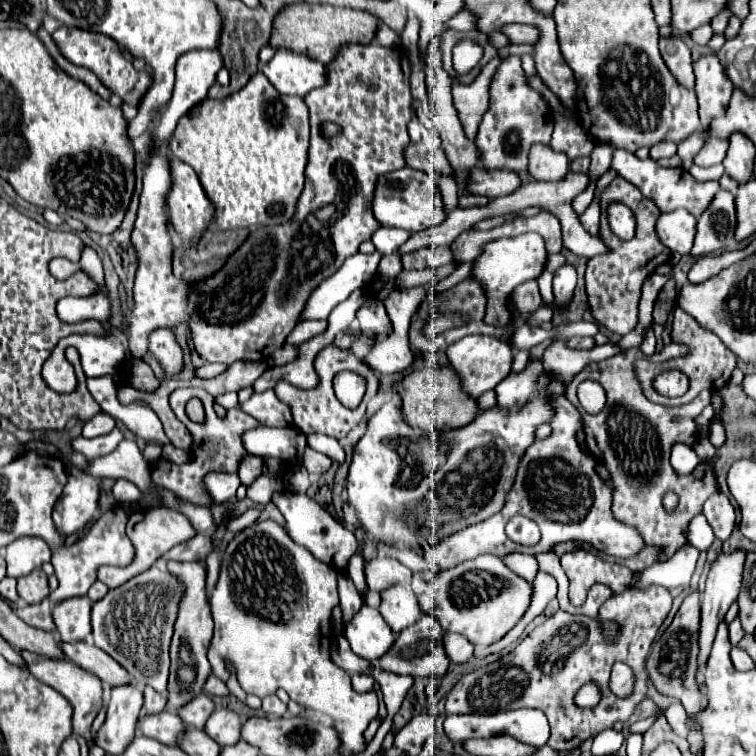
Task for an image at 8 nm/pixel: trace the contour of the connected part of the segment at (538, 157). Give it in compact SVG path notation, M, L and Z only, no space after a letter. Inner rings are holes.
M533 145L529 153L529 175L537 181L559 181L569 171L565 153L553 151L549 145Z

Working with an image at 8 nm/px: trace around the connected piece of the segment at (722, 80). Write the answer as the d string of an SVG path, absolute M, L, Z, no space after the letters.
M715 53L703 55L693 65L695 69L695 93L699 99L699 117L701 125L707 127L711 119L725 113L725 107L729 105L729 97L733 93L733 83L729 77L725 77L725 71L721 69L719 57Z

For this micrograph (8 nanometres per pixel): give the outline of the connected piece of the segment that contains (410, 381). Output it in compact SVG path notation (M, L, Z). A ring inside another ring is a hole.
M441 367L441 369L421 369L413 371L401 381L405 393L403 393L403 415L409 425L417 425L421 429L457 429L473 421L479 413L477 399L469 397L465 391L461 391L461 377L457 377L455 369Z

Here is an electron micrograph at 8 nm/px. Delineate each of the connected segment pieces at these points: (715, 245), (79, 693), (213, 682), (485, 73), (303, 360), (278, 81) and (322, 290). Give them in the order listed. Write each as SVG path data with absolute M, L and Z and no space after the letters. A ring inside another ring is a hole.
M719 191L709 209L697 219L697 237L691 257L699 259L717 253L731 245L735 235L735 197L729 191Z
M21 653L23 659L27 661L29 671L43 681L45 685L53 687L55 691L59 691L73 707L73 733L85 737L91 743L91 723L97 717L97 713L103 707L103 685L101 679L97 679L93 673L77 667L75 663L71 663L69 659L47 659L35 653Z
M211 675L211 677L207 679L207 683L205 683L205 691L211 693L211 695L217 695L217 697L225 697L225 695L229 695L227 685L225 685L221 679L217 679L215 675Z
M495 57L479 71L473 83L453 85L453 105L459 113L459 121L469 139L475 139L477 125L481 123L485 109L489 109L489 85L499 63L501 59Z
M327 327L325 333L315 335L313 339L309 339L307 343L303 343L299 347L299 355L295 357L295 361L291 361L291 363L287 363L283 367L269 367L253 383L253 389L257 393L265 391L265 389L275 389L275 385L279 381L287 381L287 383L291 383L297 389L313 389L313 387L317 387L319 385L319 377L315 373L313 359L323 347L331 345L333 339L335 339L335 331L331 331L331 327Z
M279 49L261 71L279 93L303 97L327 83L325 69L327 67L321 61L313 61L303 53Z
M375 251L371 255L355 253L345 265L329 279L325 279L311 295L309 305L305 307L301 319L327 319L333 307L345 301L355 289L363 287L373 279L373 273L381 261L381 253Z

